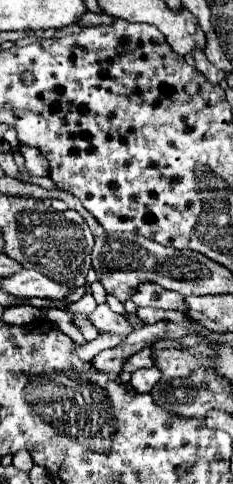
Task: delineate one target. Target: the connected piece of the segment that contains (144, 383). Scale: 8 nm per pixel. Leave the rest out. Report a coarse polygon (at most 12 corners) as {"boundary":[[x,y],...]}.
{"boundary":[[156,366],[132,374],[130,386],[136,392],[150,392],[160,380]]}

